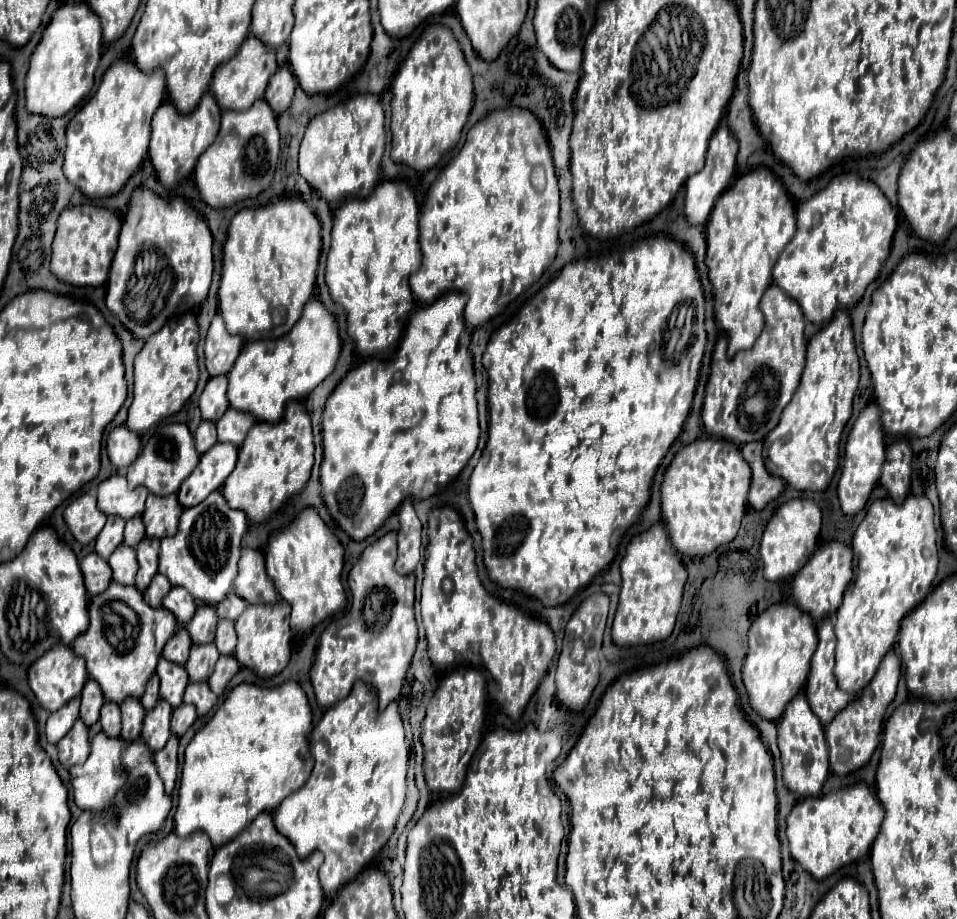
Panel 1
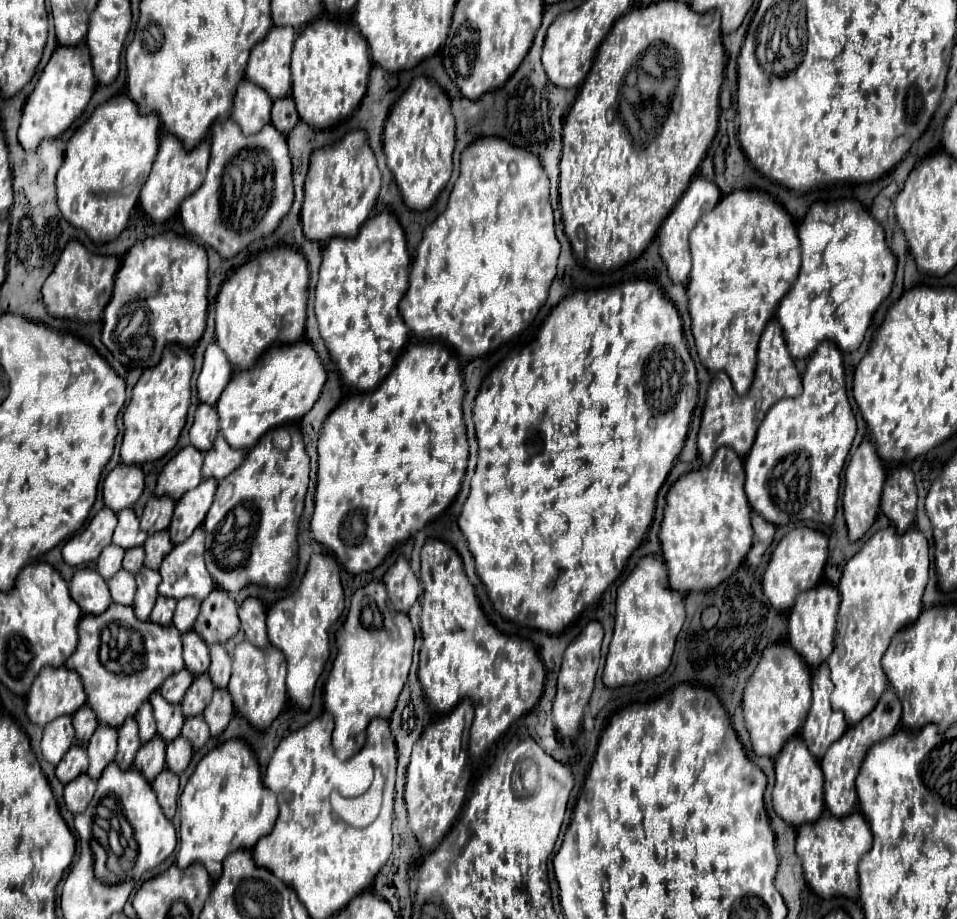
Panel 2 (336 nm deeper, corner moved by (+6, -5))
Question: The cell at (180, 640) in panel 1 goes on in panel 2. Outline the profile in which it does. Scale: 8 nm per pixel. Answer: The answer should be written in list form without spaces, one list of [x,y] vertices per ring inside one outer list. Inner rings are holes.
[[[182,669],[182,671],[178,671],[178,673],[172,675],[172,677],[168,677],[168,679],[162,683],[160,693],[162,693],[162,697],[164,697],[168,703],[180,703],[182,697],[184,697],[184,693],[186,693],[188,687],[192,685],[192,681],[194,681],[194,675],[192,675],[190,671],[186,671],[186,669]]]

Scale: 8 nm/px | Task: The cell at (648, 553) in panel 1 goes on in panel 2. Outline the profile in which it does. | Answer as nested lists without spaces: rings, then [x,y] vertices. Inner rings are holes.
[[[656,555],[642,557],[618,589],[616,623],[604,667],[604,685],[614,689],[662,675],[670,665],[676,635],[680,633],[684,619],[684,599],[670,589],[664,561]]]

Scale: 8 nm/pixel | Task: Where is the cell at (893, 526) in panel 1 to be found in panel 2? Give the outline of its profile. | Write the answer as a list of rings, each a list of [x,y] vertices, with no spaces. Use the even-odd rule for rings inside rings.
[[[892,525],[886,529],[880,529],[874,533],[862,549],[844,565],[842,579],[838,583],[840,593],[840,611],[838,611],[838,625],[836,625],[836,637],[834,637],[834,651],[828,659],[834,691],[832,691],[832,705],[834,709],[842,711],[848,725],[856,725],[874,709],[874,705],[880,701],[882,693],[886,691],[886,675],[882,671],[880,659],[884,651],[888,649],[892,637],[902,629],[912,625],[918,615],[922,613],[922,593],[928,581],[928,541],[926,537],[916,529],[910,527],[906,533],[898,533]]]

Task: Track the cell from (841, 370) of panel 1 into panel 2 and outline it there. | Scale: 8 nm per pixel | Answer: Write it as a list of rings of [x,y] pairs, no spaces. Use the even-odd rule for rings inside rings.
[[[822,341],[814,351],[802,385],[802,395],[782,399],[766,413],[756,441],[746,455],[748,501],[752,509],[772,525],[788,525],[794,521],[832,525],[840,471],[856,435],[856,419],[846,395],[842,355],[830,341]]]

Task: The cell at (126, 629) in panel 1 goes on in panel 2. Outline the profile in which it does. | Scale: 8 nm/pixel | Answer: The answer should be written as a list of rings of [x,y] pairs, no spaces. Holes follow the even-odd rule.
[[[112,603],[102,615],[84,615],[78,625],[78,647],[68,657],[66,667],[76,671],[88,695],[88,705],[100,725],[118,729],[138,707],[160,689],[164,679],[184,667],[182,639],[176,627],[138,621],[132,607]]]

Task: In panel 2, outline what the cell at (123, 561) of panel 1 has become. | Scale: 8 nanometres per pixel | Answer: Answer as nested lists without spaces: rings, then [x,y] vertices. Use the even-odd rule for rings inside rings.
[[[124,569],[118,571],[110,581],[108,581],[110,593],[112,593],[112,601],[120,603],[120,605],[132,605],[134,595],[136,595],[136,581],[134,575],[126,573]]]

